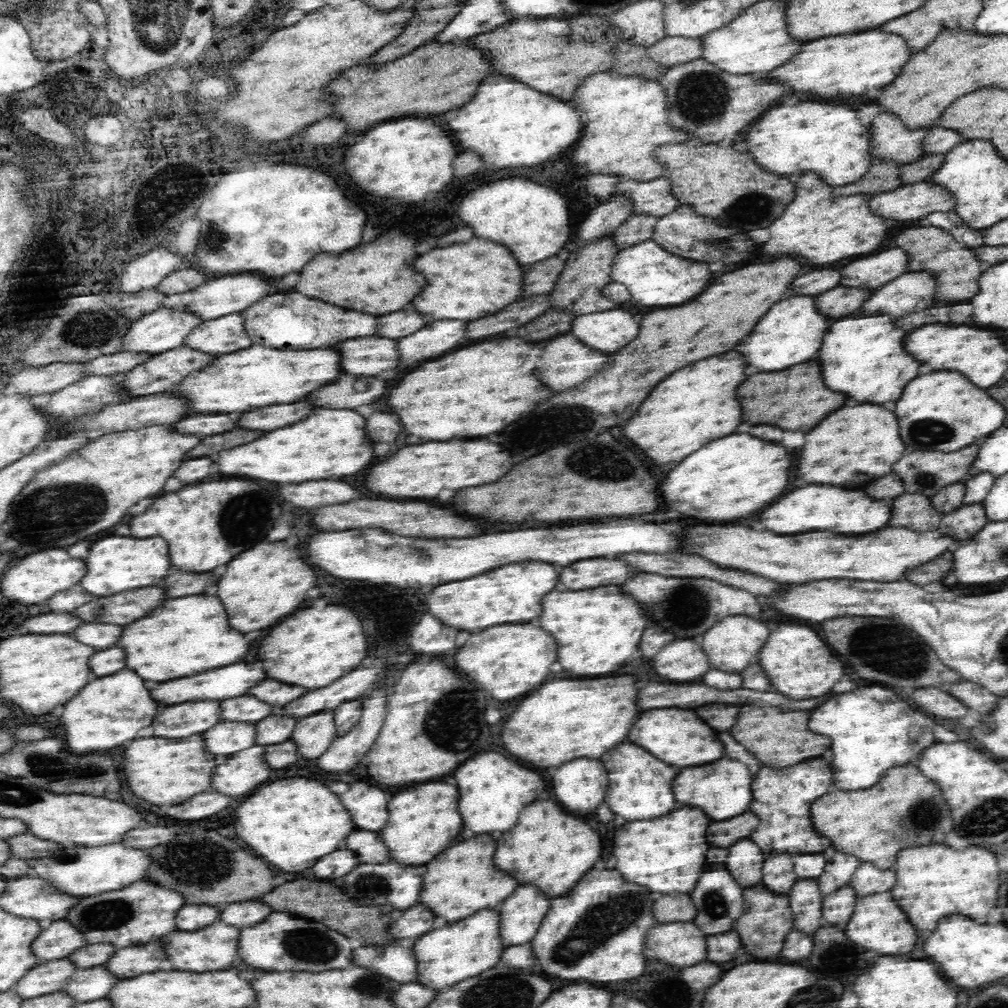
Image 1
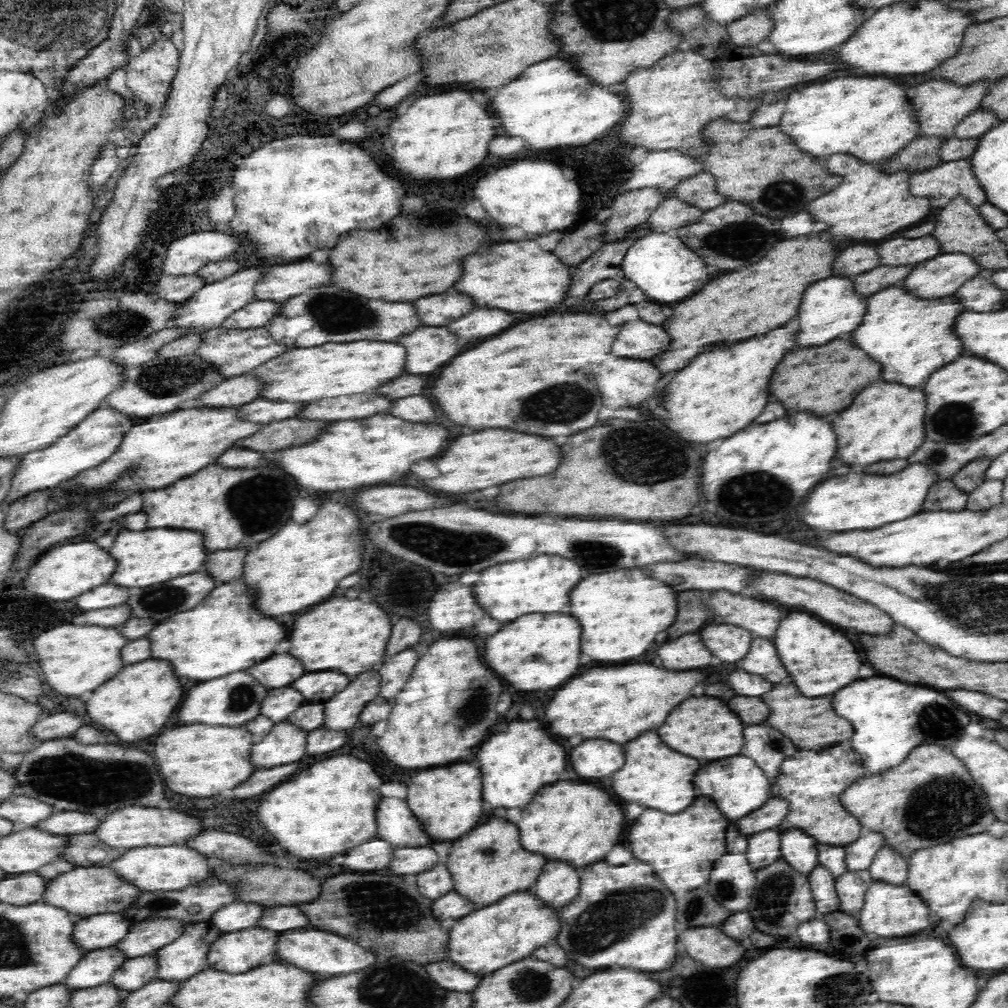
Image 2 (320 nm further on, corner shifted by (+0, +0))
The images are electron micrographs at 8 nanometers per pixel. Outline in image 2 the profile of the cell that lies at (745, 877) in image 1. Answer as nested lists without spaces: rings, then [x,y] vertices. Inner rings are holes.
[[[764,830],[760,834],[750,836],[750,844],[748,844],[748,862],[754,872],[772,864],[778,860],[782,853],[780,853],[780,838],[782,832],[778,830]]]

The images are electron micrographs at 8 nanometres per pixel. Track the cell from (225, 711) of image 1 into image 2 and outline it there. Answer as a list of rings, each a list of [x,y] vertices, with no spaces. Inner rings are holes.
[[[290,686],[288,688],[276,688],[262,700],[260,713],[270,718],[272,722],[279,723],[286,720],[302,704],[304,704],[302,694],[298,694],[298,690],[294,690]]]

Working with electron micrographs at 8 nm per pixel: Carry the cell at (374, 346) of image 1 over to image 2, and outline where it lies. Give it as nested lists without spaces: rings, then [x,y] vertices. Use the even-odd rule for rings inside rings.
[[[422,326],[398,342],[408,350],[406,372],[410,374],[430,374],[460,354],[458,338],[448,326]]]

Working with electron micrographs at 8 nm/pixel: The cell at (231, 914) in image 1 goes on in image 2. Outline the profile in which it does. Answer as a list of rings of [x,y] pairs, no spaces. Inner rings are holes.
[[[299,905],[288,906],[272,906],[265,908],[262,912],[262,920],[260,920],[260,928],[268,928],[274,932],[286,932],[286,930],[297,930],[299,927],[310,926],[308,917]]]

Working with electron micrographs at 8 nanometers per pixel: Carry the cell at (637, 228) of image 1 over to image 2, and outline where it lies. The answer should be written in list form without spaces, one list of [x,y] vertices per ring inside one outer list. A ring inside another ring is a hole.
[[[678,197],[664,200],[649,216],[650,230],[663,233],[673,233],[674,230],[697,222],[703,210],[696,208]]]

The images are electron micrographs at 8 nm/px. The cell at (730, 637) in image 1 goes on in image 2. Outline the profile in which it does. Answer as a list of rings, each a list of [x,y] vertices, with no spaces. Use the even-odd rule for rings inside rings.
[[[710,624],[700,632],[706,648],[718,656],[722,662],[738,662],[746,656],[752,634],[741,626],[728,624]]]

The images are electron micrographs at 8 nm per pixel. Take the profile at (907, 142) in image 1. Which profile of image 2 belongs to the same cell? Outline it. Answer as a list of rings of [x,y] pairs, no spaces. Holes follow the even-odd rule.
[[[937,77],[920,84],[915,96],[910,100],[911,108],[914,108],[915,116],[918,117],[918,136],[942,137],[944,140],[954,137],[956,125],[979,108],[982,98],[995,83],[982,80],[962,88],[952,81]]]

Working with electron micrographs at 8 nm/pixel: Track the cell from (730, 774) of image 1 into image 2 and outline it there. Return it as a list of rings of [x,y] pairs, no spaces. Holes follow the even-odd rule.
[[[732,756],[722,758],[718,762],[706,764],[694,776],[694,788],[702,796],[710,796],[716,800],[720,812],[730,820],[740,820],[746,814],[758,810],[770,798],[770,780],[766,778],[764,770],[746,756]]]

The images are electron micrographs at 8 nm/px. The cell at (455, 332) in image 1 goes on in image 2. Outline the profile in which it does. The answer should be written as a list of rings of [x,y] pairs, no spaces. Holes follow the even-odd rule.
[[[476,308],[470,314],[452,322],[450,328],[452,328],[452,332],[458,334],[458,340],[462,344],[466,344],[466,342],[474,342],[474,340],[480,340],[480,338],[494,336],[498,332],[504,332],[512,324],[514,324],[514,318],[506,310]]]

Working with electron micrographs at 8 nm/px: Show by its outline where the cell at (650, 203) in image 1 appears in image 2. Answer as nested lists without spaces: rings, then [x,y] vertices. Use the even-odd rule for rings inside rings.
[[[704,171],[682,179],[674,188],[674,196],[703,211],[730,203],[731,200],[720,195],[714,186],[714,178]]]

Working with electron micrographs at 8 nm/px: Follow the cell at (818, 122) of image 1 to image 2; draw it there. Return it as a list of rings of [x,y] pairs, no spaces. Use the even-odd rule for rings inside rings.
[[[861,75],[810,82],[788,94],[780,129],[786,132],[786,136],[790,136],[798,149],[812,158],[826,160],[834,154],[845,154],[867,165],[876,165],[888,161],[903,146],[918,137],[918,117],[915,116],[914,108],[911,108],[910,100],[904,83],[898,83],[898,80],[892,78]]]

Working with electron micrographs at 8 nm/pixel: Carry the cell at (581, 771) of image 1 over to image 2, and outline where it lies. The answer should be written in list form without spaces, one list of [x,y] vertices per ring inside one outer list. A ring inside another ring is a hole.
[[[592,738],[570,752],[570,762],[580,778],[596,782],[624,766],[624,748],[604,738]]]

